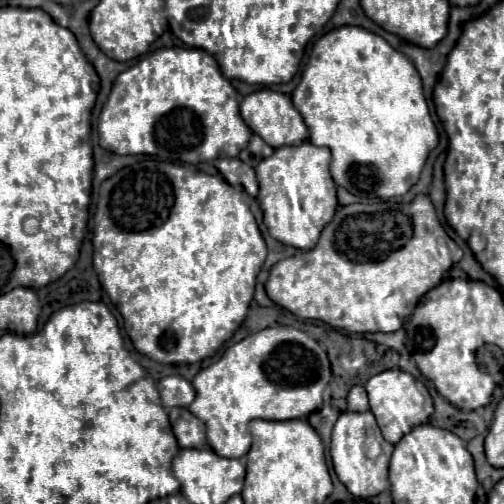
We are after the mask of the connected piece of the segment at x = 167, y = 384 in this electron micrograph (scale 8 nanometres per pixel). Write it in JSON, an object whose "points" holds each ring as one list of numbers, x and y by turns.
{"points":[[164,376,160,382,158,382,158,392,160,392,160,398,162,398,162,404,166,408,172,408,172,406,190,406,196,392,194,392,194,386,184,380,182,376]]}

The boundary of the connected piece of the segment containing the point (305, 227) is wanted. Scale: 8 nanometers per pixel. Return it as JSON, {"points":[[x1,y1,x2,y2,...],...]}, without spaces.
{"points":[[310,142,300,146,282,146,256,166,260,182,258,202,264,212,264,224,274,240,300,250,312,250,320,238,322,228,332,220,338,200,336,184,330,176,330,150,318,148]]}

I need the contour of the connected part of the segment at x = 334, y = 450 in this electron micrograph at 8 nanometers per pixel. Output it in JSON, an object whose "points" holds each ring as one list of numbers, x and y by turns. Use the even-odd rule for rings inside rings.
{"points":[[342,412,332,430,332,446,330,456,334,470,340,482,348,488,350,494,358,498,370,498,384,492,388,482,388,464,394,450,394,445,384,440,374,416,370,412]]}

